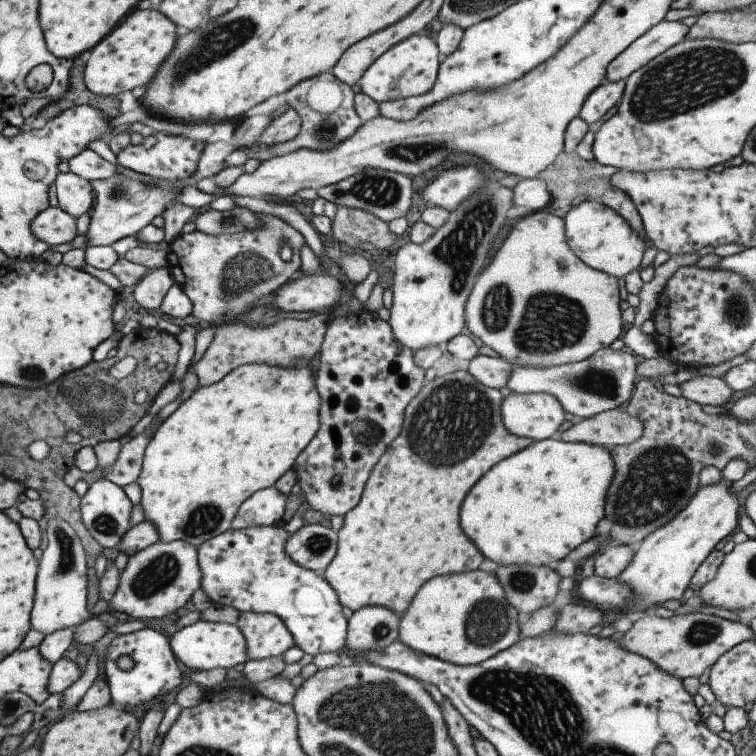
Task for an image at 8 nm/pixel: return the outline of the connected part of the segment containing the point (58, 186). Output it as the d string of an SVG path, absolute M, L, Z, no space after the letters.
M71 171L68 173L58 172L53 185L58 207L74 219L85 214L94 202L89 181Z

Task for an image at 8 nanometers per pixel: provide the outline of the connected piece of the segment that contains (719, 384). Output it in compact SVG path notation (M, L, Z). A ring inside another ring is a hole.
M711 375L693 376L687 382L679 384L681 397L696 402L698 405L710 404L711 406L723 406L734 393L721 377Z

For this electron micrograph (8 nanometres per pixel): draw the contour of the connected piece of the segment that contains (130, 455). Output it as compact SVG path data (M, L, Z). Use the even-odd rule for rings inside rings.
M149 423L141 434L137 434L129 442L121 445L115 462L103 468L103 479L120 487L136 482L142 465L144 448L152 437L151 432L153 432L153 423Z

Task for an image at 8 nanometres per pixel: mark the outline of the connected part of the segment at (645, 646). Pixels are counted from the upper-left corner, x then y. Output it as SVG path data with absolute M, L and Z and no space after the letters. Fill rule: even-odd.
M697 612L673 615L670 618L643 616L635 621L617 642L623 650L643 656L665 674L683 680L687 676L698 678L705 668L715 664L719 656L723 656L733 646L746 640L755 642L755 636L749 626L716 615Z

